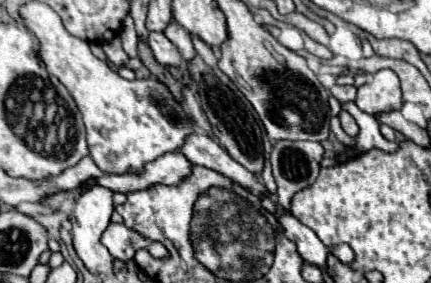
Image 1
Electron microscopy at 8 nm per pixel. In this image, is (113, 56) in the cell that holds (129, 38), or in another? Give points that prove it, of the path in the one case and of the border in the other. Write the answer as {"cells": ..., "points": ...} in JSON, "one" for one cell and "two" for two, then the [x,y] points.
{"cells":"two","points":[[119,34],[120,39],[122,40],[122,47],[131,58]]}

